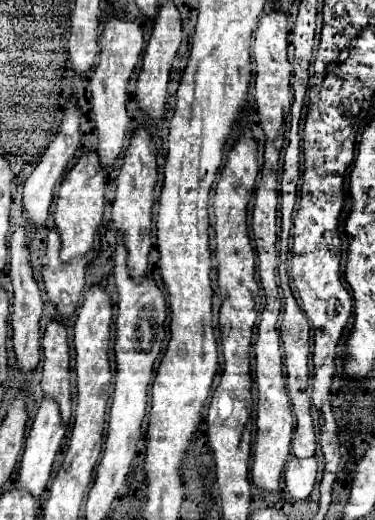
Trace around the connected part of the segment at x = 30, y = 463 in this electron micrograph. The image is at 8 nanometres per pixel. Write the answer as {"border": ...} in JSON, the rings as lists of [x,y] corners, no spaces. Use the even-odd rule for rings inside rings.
{"border":[[[44,399],[36,417],[34,417],[34,423],[32,423],[32,429],[26,437],[26,445],[24,445],[24,455],[22,455],[22,461],[20,461],[20,469],[18,469],[18,489],[20,491],[26,491],[30,493],[36,501],[40,499],[40,495],[44,493],[46,489],[46,483],[48,483],[48,477],[50,477],[50,469],[52,469],[52,463],[54,463],[54,457],[60,449],[60,441],[66,433],[66,427],[62,425],[62,419],[60,419],[60,411],[58,411],[58,405],[54,401],[48,401]]]}

